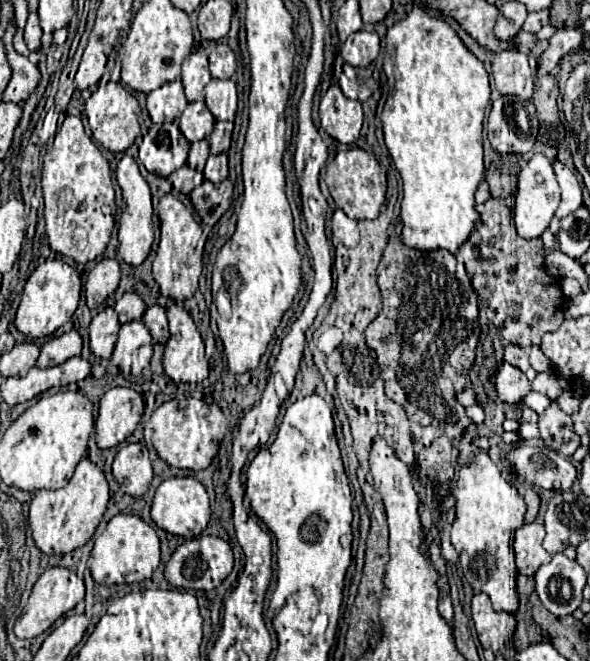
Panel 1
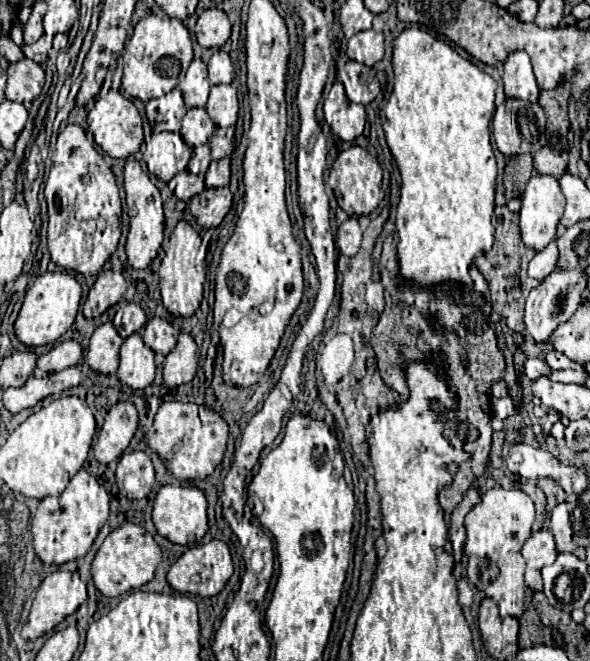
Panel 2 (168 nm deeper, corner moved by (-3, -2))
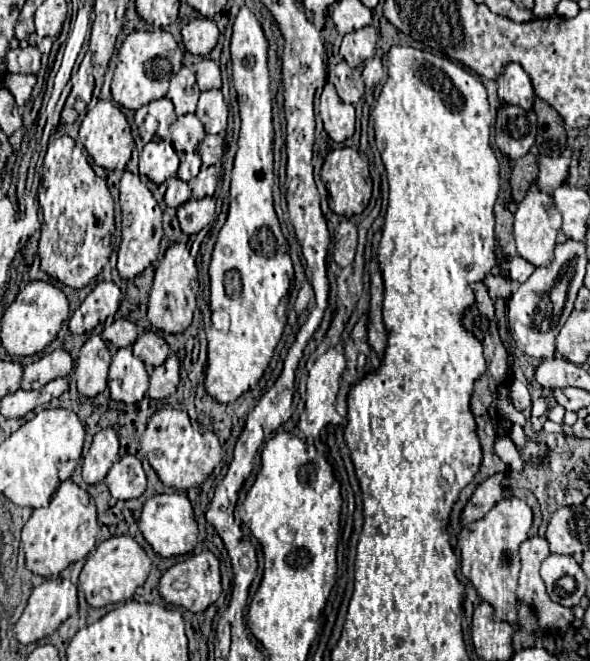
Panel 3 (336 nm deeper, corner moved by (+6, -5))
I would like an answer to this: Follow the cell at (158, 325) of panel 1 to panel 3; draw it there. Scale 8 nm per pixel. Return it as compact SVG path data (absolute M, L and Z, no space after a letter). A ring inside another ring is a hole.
M145 331L135 343L133 343L133 355L137 355L145 365L159 367L169 357L169 345L163 337L159 337L153 331Z

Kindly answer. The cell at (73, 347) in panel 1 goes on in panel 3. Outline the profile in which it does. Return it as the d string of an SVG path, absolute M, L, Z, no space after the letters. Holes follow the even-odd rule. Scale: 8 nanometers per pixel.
M55 349L53 353L43 355L37 363L29 363L23 371L23 381L21 389L31 391L37 387L43 387L45 383L57 379L57 377L67 377L73 369L73 359L65 349Z

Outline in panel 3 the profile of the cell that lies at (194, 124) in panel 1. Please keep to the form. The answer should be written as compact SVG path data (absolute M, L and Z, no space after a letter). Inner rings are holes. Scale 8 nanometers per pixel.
M181 115L171 125L171 139L177 155L195 151L203 137L205 137L205 129L201 127L201 121L195 115Z

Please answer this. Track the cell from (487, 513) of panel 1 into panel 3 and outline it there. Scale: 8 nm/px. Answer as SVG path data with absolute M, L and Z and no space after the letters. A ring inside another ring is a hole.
M501 499L485 517L467 525L459 535L461 573L475 585L481 599L493 605L495 619L515 625L517 621L517 577L519 577L519 545L527 539L533 521L531 507L517 499Z

